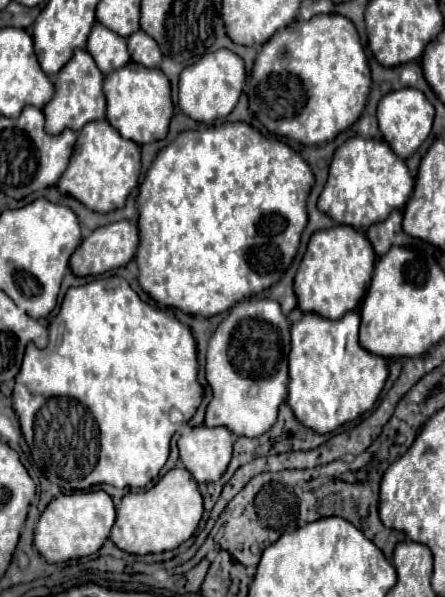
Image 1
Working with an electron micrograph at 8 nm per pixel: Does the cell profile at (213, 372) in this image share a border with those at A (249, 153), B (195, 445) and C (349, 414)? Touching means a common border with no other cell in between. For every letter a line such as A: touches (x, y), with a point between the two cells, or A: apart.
A: touches (242, 300)
B: touches (220, 425)
C: touches (287, 361)

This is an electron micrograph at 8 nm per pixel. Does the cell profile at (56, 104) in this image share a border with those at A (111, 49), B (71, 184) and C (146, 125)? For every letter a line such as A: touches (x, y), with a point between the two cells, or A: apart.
A: touches (94, 61)
B: touches (91, 121)
C: touches (104, 96)

